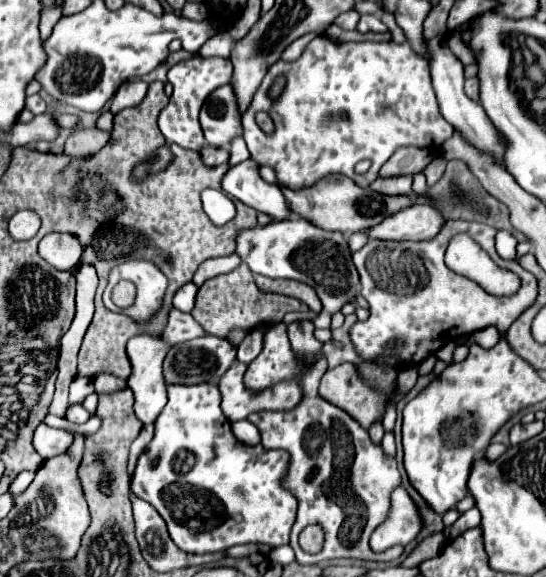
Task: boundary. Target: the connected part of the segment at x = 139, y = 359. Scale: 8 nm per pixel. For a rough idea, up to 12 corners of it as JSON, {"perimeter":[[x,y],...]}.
{"perimeter":[[135,336],[127,344],[127,378],[135,414],[153,424],[167,404],[163,338]]}

